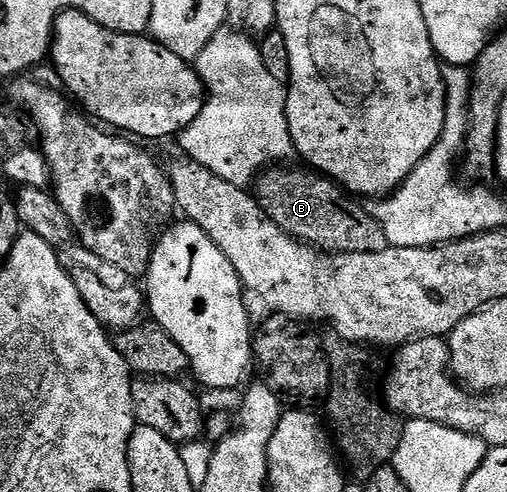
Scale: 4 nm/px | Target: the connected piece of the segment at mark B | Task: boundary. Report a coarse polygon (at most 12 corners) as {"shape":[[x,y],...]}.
{"shape":[[270,166],[257,204],[330,254],[389,248],[383,226],[324,175]]}

